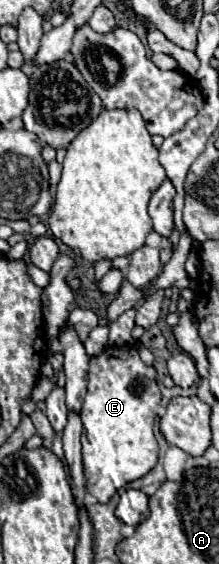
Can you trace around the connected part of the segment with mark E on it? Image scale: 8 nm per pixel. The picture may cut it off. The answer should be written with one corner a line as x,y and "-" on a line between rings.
107,346
99,356
91,356
89,358
89,376
87,376
87,394
85,394
85,400
83,400
83,408
81,408
81,422
83,422
83,434
81,434
81,444
83,444
83,468
85,468
85,478
87,478
87,492
93,494
101,504
109,502
109,498
119,490
123,488
125,484
145,476
155,464
157,464
157,442
155,442
155,436
153,436
153,424
155,424
155,416
157,416
157,406
161,402
161,392
159,392
159,386
157,386
157,380
155,380
155,368
153,366
147,366
141,358
139,358
139,352
137,348
117,348
117,346

